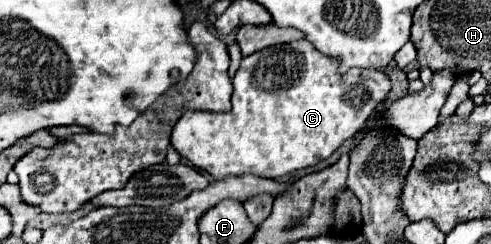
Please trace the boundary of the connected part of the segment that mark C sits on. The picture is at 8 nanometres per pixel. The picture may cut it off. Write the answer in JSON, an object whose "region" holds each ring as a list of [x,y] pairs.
{"region":[[[297,40],[281,46],[269,46],[247,58],[233,78],[233,110],[231,112],[205,112],[187,110],[175,124],[171,134],[173,148],[213,178],[225,178],[229,174],[243,176],[255,174],[261,178],[281,178],[295,170],[317,164],[329,158],[345,140],[359,132],[371,112],[385,100],[391,90],[391,82],[383,70],[367,70],[361,76],[361,68],[351,68],[339,74],[339,60],[323,56],[307,40]]]}

